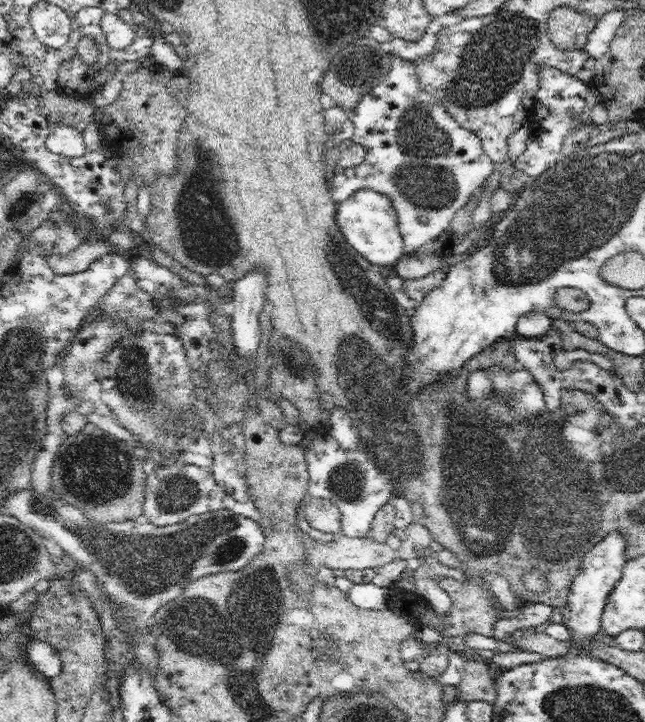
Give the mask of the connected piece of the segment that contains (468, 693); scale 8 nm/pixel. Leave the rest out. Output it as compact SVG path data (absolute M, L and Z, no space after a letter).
M476 662L476 670L470 668L472 678L464 672L464 678L458 685L458 694L454 700L472 702L472 700L482 700L484 702L495 704L498 698L496 691L496 682L488 674L488 666L484 662Z

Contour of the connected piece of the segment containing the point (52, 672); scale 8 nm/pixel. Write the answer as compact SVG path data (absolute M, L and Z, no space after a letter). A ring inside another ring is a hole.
M31 638L30 644L24 648L31 666L41 675L51 680L62 673L62 662L59 653L49 642Z

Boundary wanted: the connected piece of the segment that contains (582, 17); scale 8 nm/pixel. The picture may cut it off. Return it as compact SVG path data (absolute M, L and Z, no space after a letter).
M568 6L554 9L547 18L547 34L549 39L559 48L559 50L584 49L587 36L595 26L588 26L588 13L578 12Z

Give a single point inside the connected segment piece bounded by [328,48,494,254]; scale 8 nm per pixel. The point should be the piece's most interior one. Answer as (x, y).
(417, 155)

